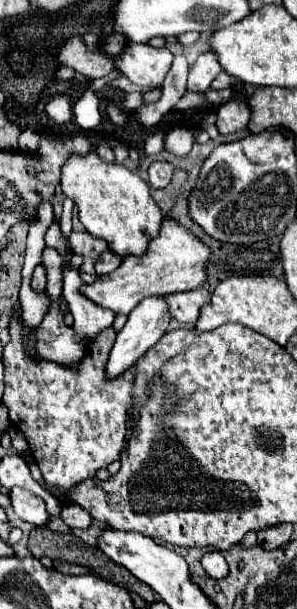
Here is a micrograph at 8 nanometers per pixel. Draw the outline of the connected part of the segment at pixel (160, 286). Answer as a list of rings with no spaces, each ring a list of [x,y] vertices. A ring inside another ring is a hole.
[[[165,215],[157,237],[149,241],[149,247],[143,255],[127,255],[111,275],[99,277],[95,283],[85,285],[81,291],[99,307],[129,315],[131,309],[137,307],[137,303],[143,301],[145,297],[171,295],[203,287],[207,281],[209,259],[211,259],[211,249],[179,221],[169,219]]]

